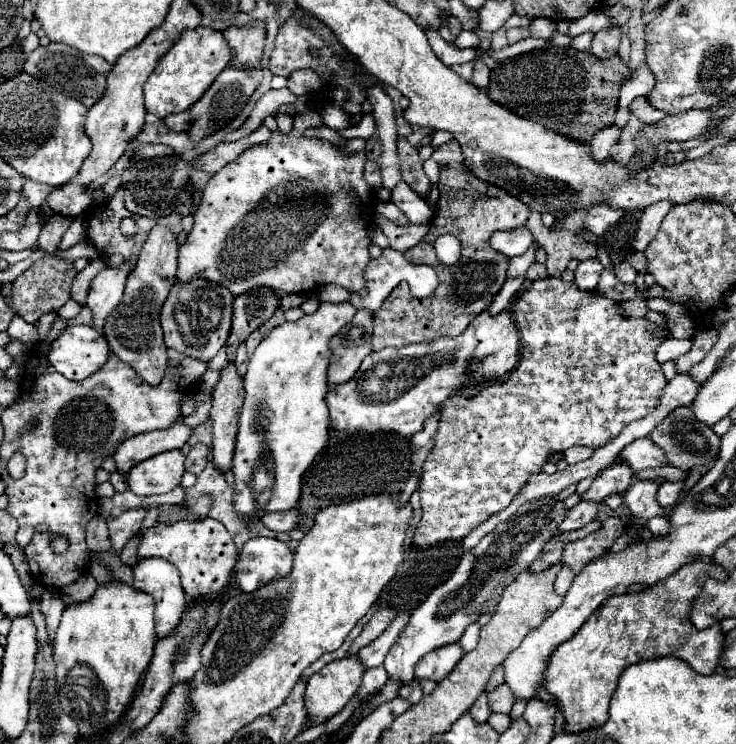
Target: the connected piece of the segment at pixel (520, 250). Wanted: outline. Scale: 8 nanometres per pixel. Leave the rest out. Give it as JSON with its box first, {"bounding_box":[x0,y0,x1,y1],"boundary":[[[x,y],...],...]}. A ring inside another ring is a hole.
{"bounding_box":[490,226,534,258],"boundary":[[[520,226],[512,232],[496,232],[492,234],[492,240],[490,240],[492,248],[496,248],[498,252],[510,258],[524,254],[532,242],[534,242],[534,236],[528,230],[528,226]]]}

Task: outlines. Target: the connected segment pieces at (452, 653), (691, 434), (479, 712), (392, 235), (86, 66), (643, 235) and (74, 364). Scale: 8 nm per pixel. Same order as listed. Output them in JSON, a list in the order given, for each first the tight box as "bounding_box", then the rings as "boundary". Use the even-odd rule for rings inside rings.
[{"bounding_box":[416,644,464,682],"boundary":[[[448,644],[448,646],[436,648],[436,650],[428,652],[428,656],[424,656],[424,660],[420,660],[420,664],[416,664],[416,678],[440,682],[454,670],[454,666],[460,662],[462,656],[464,656],[464,650],[458,644]]]},{"bounding_box":[650,406,720,470],"boundary":[[[688,406],[676,408],[670,416],[666,416],[662,426],[656,428],[650,434],[650,438],[666,452],[668,462],[682,470],[688,470],[694,466],[706,466],[708,462],[714,464],[718,458],[718,452],[720,452],[720,436],[716,436],[712,432],[712,428],[708,428],[704,422],[692,418],[692,412]]]},{"bounding_box":[468,694,492,722],"boundary":[[[482,694],[482,696],[474,702],[474,706],[472,706],[468,712],[474,716],[474,720],[478,720],[478,722],[486,722],[488,716],[492,714],[492,712],[490,712],[490,706],[488,706],[488,698],[486,698],[486,694]]]},{"bounding_box":[376,214,430,252],"boundary":[[[376,214],[376,224],[380,226],[380,230],[386,234],[386,238],[390,240],[390,248],[398,250],[398,252],[406,252],[408,248],[416,246],[426,234],[430,224],[420,224],[420,226],[396,226],[390,220],[386,220],[382,214]]]},{"bounding_box":[24,44,112,106],"boundary":[[[48,44],[48,46],[38,46],[34,52],[30,52],[26,64],[24,64],[24,72],[28,72],[30,76],[46,76],[46,82],[52,84],[60,94],[70,96],[78,102],[82,102],[84,106],[92,106],[96,104],[96,100],[100,100],[100,96],[106,90],[106,74],[112,66],[96,54],[84,54],[72,46],[66,44]]]},{"bounding_box":[632,200,672,252],"boundary":[[[662,200],[662,202],[656,202],[656,204],[652,204],[652,206],[648,206],[644,210],[644,214],[642,214],[640,222],[638,222],[636,238],[632,242],[632,248],[634,250],[640,250],[642,252],[652,242],[652,238],[656,236],[660,224],[664,220],[664,216],[670,212],[670,208],[672,208],[672,204],[668,204],[666,200]]]},{"bounding_box":[48,326,110,380],"boundary":[[[68,326],[48,352],[50,364],[68,380],[92,376],[92,372],[104,366],[108,356],[110,348],[104,334],[92,326]]]}]

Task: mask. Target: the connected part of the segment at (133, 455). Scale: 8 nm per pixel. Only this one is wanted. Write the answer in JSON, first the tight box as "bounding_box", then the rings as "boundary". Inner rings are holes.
{"bounding_box":[114,420,194,472],"boundary":[[[178,420],[170,428],[128,438],[120,444],[120,448],[114,454],[116,466],[120,472],[128,472],[132,466],[140,464],[142,460],[146,460],[150,456],[156,456],[166,450],[182,448],[188,442],[188,438],[192,436],[192,432],[194,430],[190,426],[186,426],[184,420]]]}

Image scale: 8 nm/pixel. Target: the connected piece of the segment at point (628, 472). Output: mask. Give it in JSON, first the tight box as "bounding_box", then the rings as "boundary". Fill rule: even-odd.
{"bounding_box":[582,460,634,502],"boundary":[[[618,460],[594,478],[590,490],[584,492],[582,498],[592,500],[592,502],[602,502],[606,496],[614,492],[624,494],[632,484],[632,476],[634,476],[632,468],[624,460]]]}

